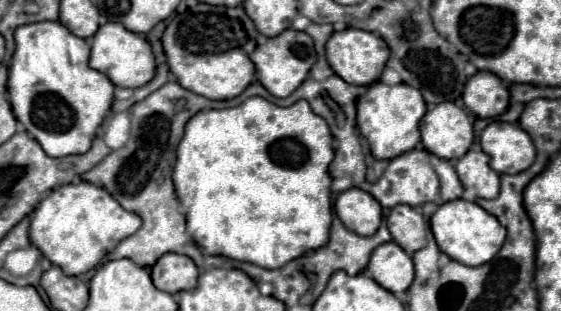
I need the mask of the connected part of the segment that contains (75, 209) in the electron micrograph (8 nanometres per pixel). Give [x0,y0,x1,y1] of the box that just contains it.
[30,182,140,276]

